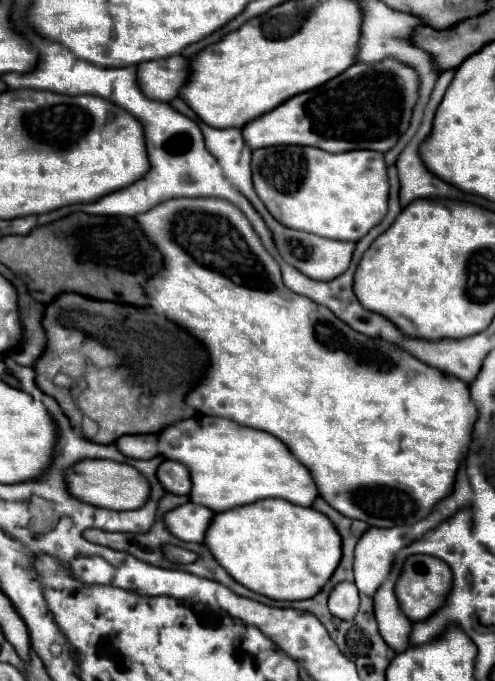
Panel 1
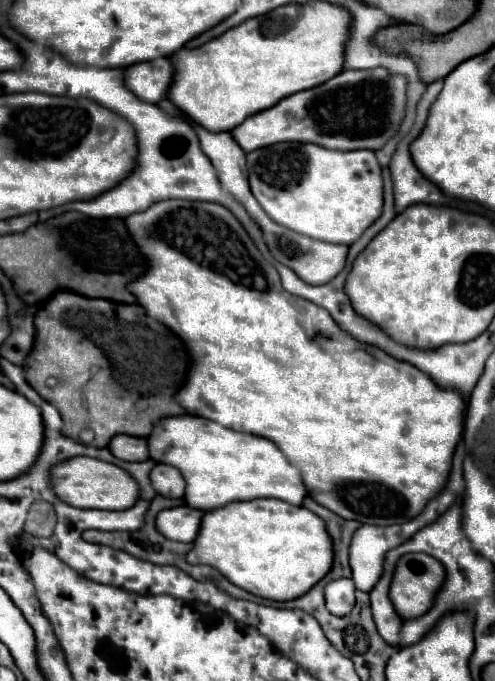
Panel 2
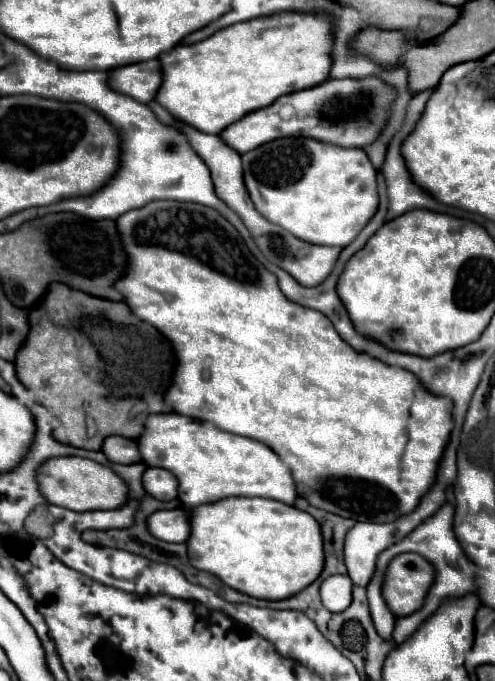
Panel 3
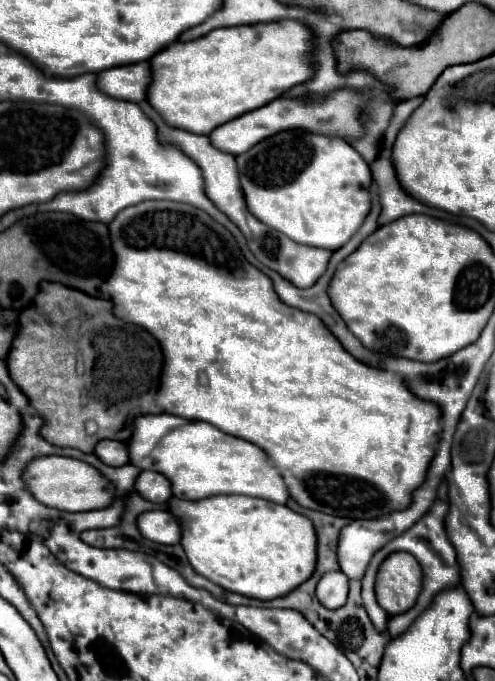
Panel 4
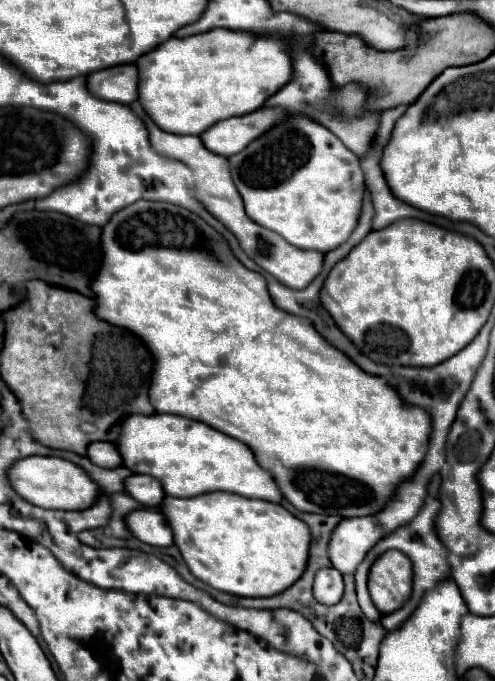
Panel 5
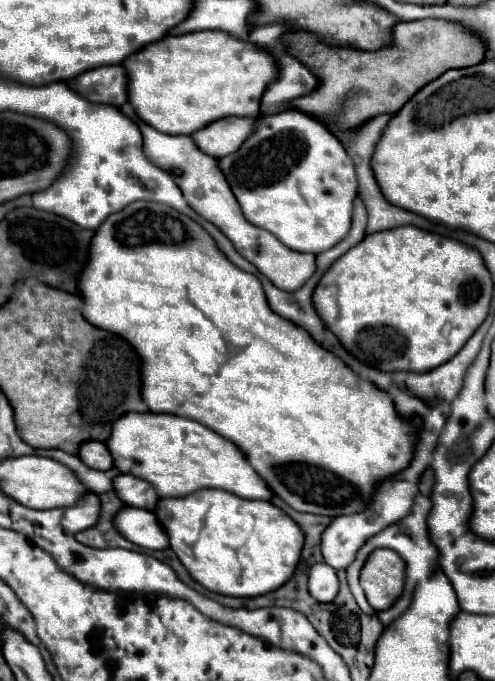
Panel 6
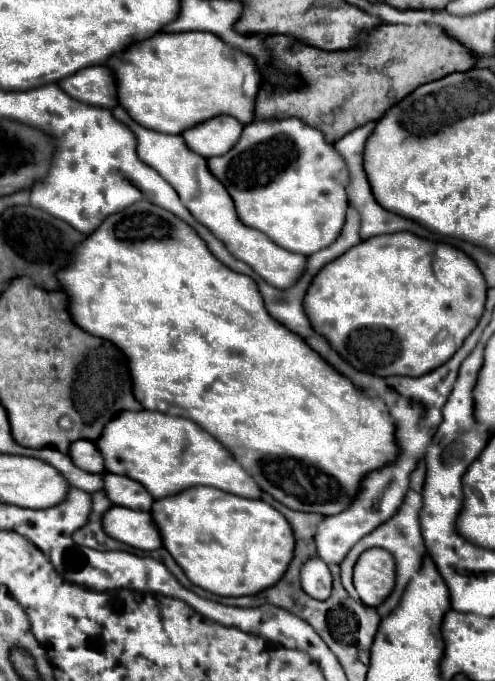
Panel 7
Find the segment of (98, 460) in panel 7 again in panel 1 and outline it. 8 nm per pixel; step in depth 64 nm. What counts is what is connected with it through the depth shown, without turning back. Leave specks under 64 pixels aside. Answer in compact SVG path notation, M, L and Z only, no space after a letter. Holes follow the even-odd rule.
M136 434L122 436L116 440L122 454L128 458L154 458L158 456L158 434Z

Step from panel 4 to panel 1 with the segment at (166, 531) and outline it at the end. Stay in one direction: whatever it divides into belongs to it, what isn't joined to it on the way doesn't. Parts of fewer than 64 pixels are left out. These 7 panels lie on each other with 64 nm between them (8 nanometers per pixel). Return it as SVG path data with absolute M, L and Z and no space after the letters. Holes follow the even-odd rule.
M186 502L182 506L178 506L176 510L170 510L164 520L168 524L168 530L172 530L172 534L176 534L176 538L184 540L184 542L204 542L206 530L214 518L214 510L194 504L194 502Z

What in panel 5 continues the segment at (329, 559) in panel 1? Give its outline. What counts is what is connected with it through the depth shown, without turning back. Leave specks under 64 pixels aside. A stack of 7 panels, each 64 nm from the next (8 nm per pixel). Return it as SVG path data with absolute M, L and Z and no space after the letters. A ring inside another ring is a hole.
M210 492L202 494L200 498L166 496L160 510L162 514L166 514L176 534L176 546L180 548L190 572L216 590L234 596L270 598L290 588L296 580L300 580L300 576L308 566L308 550L310 550L308 524L304 524L300 518L290 514L280 504L266 500L250 500L230 492Z

